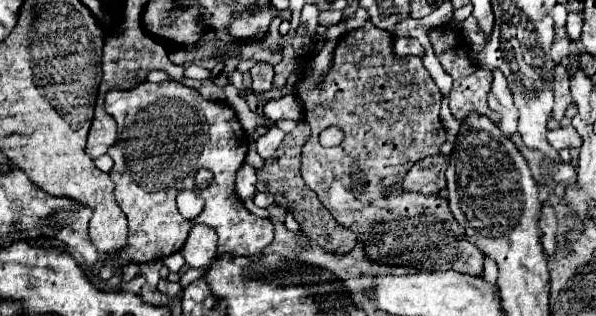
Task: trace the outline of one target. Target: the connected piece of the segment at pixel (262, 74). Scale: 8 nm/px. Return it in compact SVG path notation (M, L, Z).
M255 63L255 67L251 69L251 79L253 79L253 91L255 95L265 93L271 89L271 81L273 81L273 65L271 63Z

